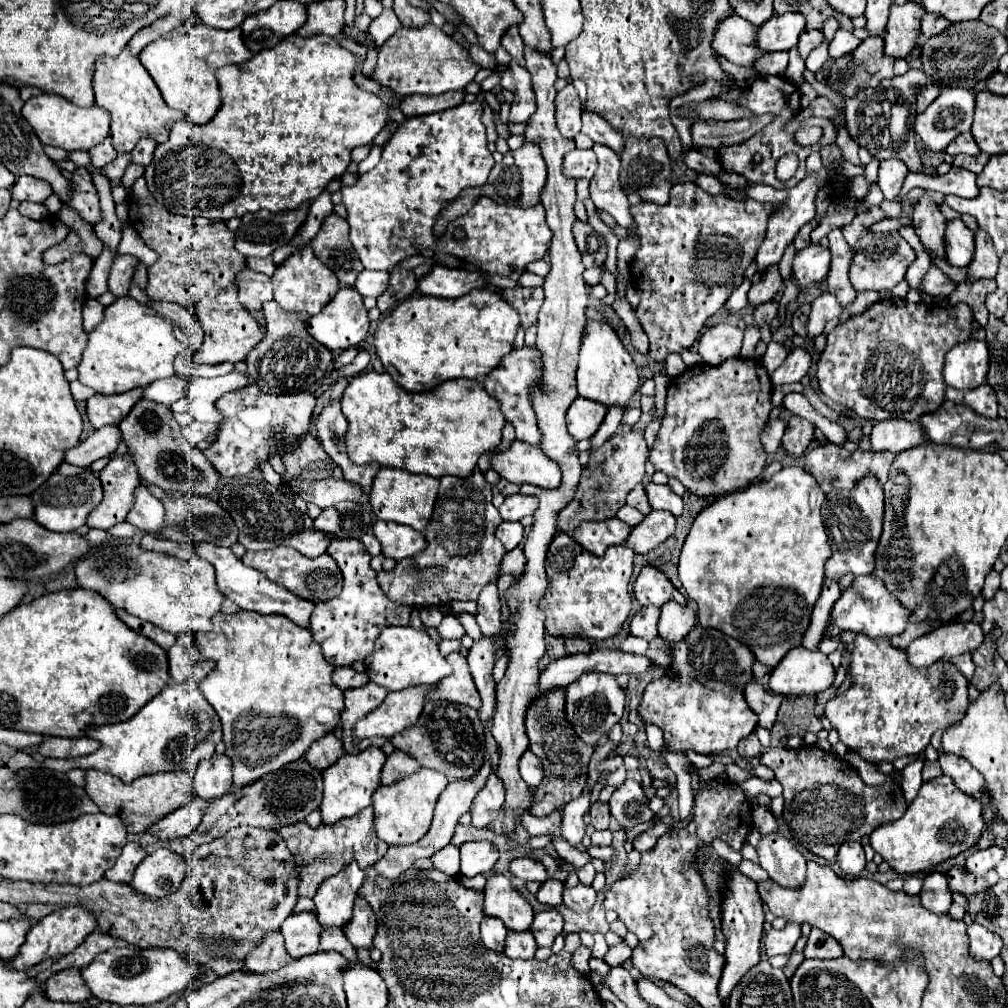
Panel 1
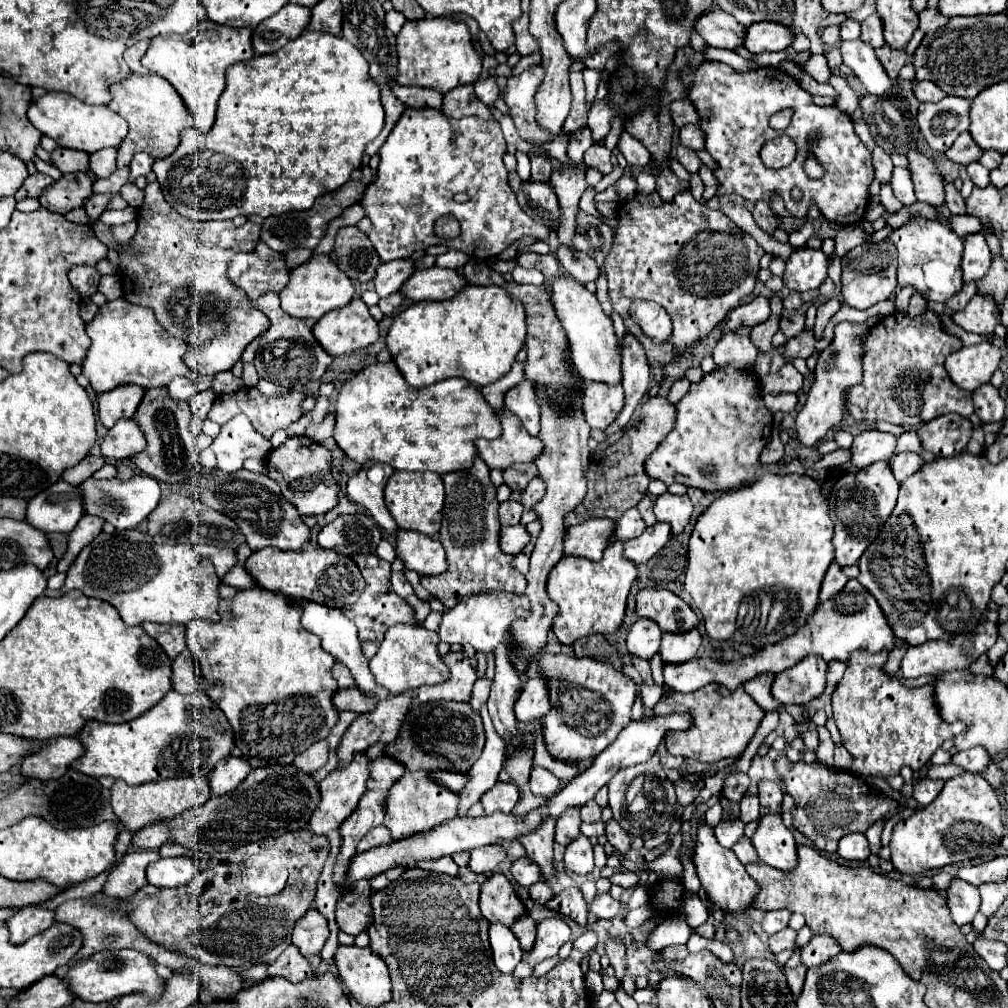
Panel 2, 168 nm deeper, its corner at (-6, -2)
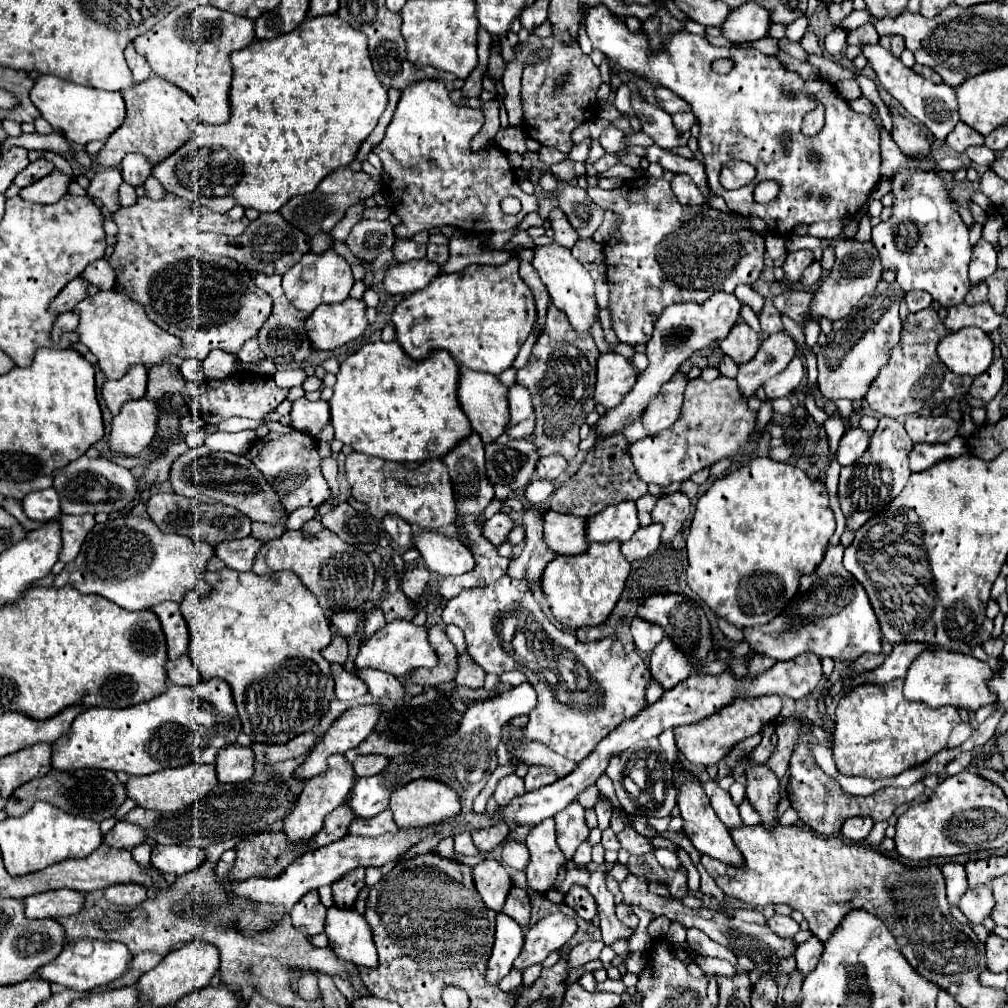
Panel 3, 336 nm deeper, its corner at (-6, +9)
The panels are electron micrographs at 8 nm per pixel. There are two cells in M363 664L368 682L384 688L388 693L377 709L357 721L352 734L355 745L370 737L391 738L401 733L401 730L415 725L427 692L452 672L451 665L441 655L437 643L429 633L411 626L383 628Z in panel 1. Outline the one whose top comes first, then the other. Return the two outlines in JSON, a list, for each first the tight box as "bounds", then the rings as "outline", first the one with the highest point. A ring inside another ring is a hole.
[{"bounds":[363,626,452,692],"outline":[[[389,626],[383,628],[371,653],[363,660],[368,682],[384,688],[388,692],[399,692],[401,689],[415,685],[435,686],[448,677],[452,667],[441,655],[437,643],[427,631],[419,631],[411,626]]]},{"bounds":[352,685,431,745],"outline":[[[415,685],[399,692],[388,692],[377,709],[357,721],[352,734],[355,745],[370,737],[391,738],[415,725],[426,701],[425,695],[431,688],[429,685]]]}]

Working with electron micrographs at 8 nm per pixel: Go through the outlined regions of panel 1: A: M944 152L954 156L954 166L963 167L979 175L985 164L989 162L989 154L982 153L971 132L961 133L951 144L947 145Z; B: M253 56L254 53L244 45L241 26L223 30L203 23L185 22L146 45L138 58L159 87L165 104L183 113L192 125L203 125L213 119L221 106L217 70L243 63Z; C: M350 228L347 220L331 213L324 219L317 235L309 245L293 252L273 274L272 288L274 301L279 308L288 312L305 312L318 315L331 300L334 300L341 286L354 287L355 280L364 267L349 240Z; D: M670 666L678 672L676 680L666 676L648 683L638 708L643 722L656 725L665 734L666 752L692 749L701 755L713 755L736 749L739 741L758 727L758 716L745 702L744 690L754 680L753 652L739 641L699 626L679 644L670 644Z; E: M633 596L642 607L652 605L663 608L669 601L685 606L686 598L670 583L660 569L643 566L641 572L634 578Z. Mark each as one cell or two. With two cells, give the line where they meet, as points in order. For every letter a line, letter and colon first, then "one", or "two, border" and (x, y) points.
A: two, border (981, 152), (974, 155), (962, 153), (954, 156)
B: one
C: two, border (309, 244), (313, 253), (334, 273), (341, 285)
D: one
E: one

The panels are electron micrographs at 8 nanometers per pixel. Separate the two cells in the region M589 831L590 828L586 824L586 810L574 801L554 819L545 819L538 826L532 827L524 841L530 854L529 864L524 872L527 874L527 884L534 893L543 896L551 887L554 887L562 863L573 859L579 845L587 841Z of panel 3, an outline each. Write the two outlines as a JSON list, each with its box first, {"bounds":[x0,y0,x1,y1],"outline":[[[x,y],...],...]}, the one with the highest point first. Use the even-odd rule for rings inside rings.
[{"bounds":[554,802,590,861],"outline":[[[578,802],[568,804],[554,817],[556,825],[556,841],[559,844],[567,861],[573,859],[573,855],[582,842],[587,841],[590,828],[586,824],[586,810]]]},{"bounds":[524,819,567,896],"outline":[[[545,819],[532,827],[524,843],[530,854],[529,864],[524,870],[527,884],[534,893],[543,896],[554,887],[560,867],[567,861],[556,841],[554,819]]]}]

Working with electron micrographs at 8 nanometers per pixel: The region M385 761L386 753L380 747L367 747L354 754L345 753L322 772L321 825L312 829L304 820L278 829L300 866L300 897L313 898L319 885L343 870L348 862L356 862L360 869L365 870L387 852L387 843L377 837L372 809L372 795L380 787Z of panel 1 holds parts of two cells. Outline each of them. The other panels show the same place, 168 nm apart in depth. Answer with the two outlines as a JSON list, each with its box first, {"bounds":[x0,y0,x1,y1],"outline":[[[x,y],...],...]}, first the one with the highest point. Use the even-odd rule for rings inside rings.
[{"bounds":[321,747,386,824],"outline":[[[367,747],[354,754],[344,754],[334,765],[322,772],[323,794],[321,800],[321,821],[324,824],[335,824],[336,821],[353,817],[356,813],[372,807],[372,795],[380,787],[379,779],[386,753],[380,747]]]},{"bounds":[278,807,388,898],"outline":[[[366,807],[353,817],[346,817],[346,819],[336,821],[335,824],[321,823],[317,828],[312,829],[304,820],[295,825],[279,828],[278,833],[297,858],[300,866],[300,897],[313,898],[319,885],[325,879],[343,870],[348,862],[356,862],[362,870],[370,865],[373,866],[380,857],[383,857],[388,848],[387,843],[377,837],[372,807]]]}]

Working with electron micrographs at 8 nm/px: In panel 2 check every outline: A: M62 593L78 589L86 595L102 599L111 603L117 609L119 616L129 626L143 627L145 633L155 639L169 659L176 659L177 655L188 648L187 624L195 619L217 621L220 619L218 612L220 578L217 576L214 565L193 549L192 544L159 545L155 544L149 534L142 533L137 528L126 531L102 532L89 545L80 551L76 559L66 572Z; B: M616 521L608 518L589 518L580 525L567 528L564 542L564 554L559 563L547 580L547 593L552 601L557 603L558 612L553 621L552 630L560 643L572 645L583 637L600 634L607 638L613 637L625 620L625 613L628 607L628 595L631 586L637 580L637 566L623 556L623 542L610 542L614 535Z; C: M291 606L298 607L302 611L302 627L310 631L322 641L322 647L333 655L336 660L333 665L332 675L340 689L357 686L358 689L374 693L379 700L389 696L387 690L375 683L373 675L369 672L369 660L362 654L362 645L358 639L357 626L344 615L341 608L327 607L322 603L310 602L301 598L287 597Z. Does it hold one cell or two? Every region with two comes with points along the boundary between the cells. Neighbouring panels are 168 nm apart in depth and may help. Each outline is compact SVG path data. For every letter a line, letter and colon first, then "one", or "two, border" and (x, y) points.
A: two, border (140, 626), (146, 621), (184, 624), (186, 626)
B: two, border (609, 541), (601, 557), (596, 560), (575, 554), (564, 554)
C: two, border (336, 662), (342, 662), (350, 670), (356, 685)

